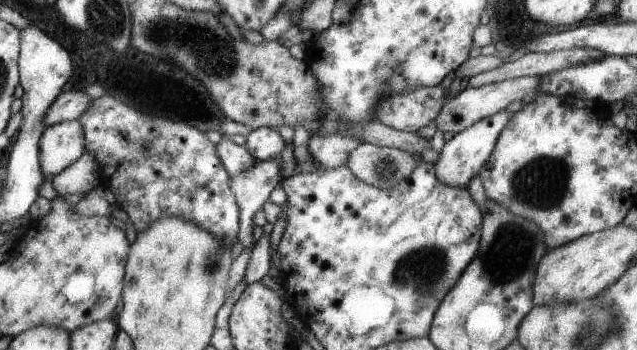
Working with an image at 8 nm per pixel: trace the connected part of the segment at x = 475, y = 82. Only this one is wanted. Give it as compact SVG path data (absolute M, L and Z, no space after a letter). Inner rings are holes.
M585 48L551 51L549 54L525 54L519 60L472 76L467 87L478 88L515 77L541 77L548 72L594 61L604 56L604 52L599 49Z

